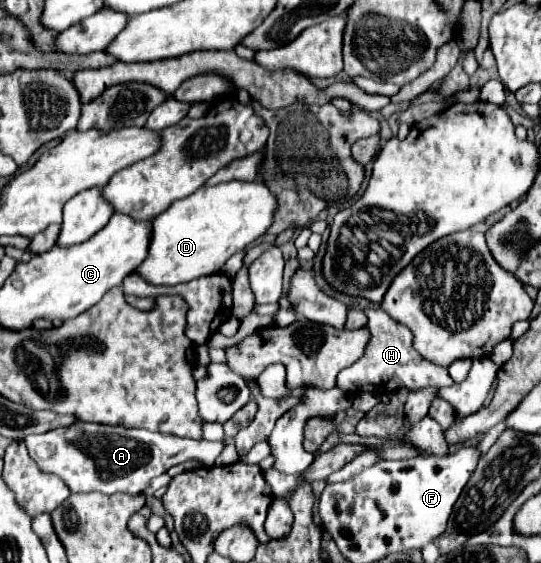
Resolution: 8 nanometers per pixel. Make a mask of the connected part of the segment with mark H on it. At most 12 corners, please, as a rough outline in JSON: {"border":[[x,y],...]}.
{"border":[[364,309],[366,355],[338,373],[348,393],[448,387],[446,367],[412,347],[412,331]]}

